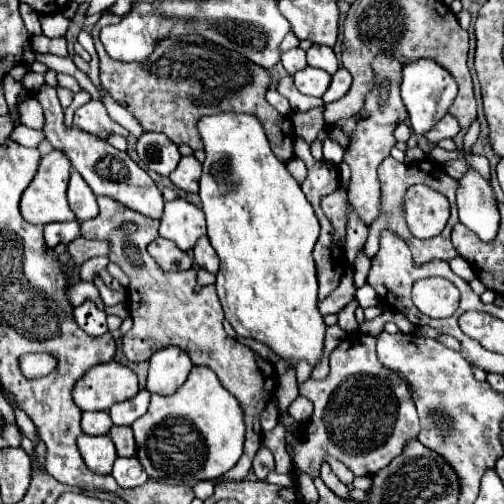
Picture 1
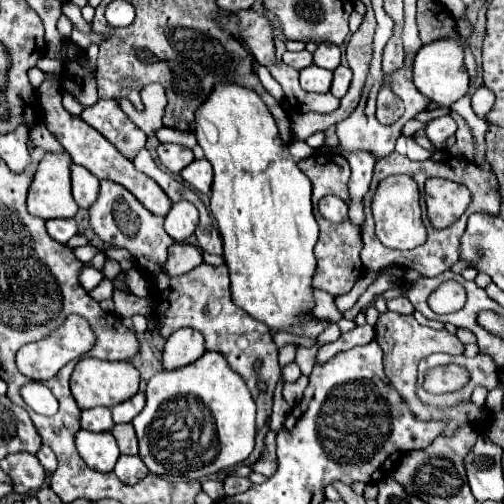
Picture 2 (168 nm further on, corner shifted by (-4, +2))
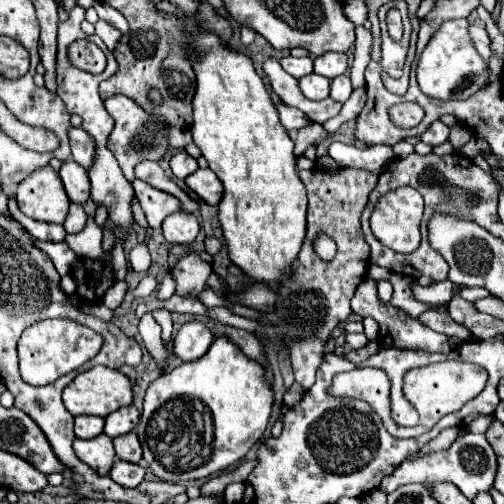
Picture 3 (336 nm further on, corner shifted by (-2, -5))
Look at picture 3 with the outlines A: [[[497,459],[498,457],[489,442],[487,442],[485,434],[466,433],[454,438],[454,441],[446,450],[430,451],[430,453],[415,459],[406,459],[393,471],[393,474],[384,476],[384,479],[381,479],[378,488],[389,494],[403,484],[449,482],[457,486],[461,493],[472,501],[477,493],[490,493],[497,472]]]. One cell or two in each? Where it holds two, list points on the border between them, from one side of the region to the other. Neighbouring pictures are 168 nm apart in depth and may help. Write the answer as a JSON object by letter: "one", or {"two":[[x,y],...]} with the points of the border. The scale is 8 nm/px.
{"A":"one"}

